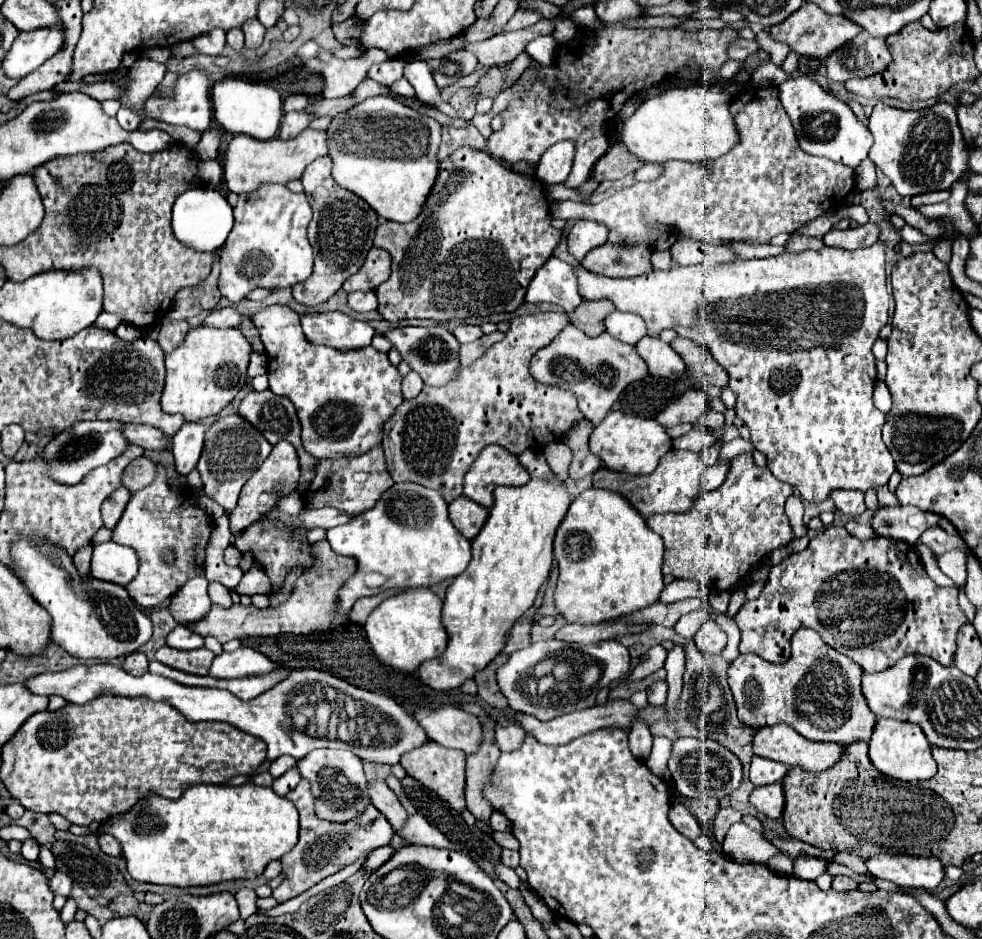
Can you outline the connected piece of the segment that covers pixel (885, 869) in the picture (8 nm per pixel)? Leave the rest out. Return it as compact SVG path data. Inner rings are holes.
M879 853L867 861L873 877L891 881L899 887L935 889L945 879L945 867L937 857L909 857Z

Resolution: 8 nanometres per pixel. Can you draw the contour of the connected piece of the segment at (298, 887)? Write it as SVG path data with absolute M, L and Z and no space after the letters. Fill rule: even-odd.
M301 779L299 785L291 793L287 793L287 799L297 807L297 811L301 815L301 831L299 831L299 843L295 845L295 849L281 857L281 863L283 863L281 875L285 879L277 889L273 889L273 897L277 899L277 903L285 903L285 901L305 893L307 889L311 889L325 877L351 865L365 851L373 851L377 847L387 845L391 841L391 837L395 835L389 821L385 819L385 815L381 815L379 809L375 809L373 805L369 805L363 815L359 815L357 819L347 821L347 823L321 821L313 811L315 799L311 795L309 781L305 781L305 779Z

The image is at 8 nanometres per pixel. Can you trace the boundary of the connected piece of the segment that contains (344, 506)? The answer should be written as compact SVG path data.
M373 447L361 457L343 457L343 459L321 459L317 465L315 479L307 489L307 505L309 507L335 507L345 513L363 513L371 509L381 495L393 485L393 479L385 467L383 447Z

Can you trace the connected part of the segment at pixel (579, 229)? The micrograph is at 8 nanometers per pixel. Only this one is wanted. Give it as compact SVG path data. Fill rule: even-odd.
M579 219L567 233L567 251L577 261L581 261L591 249L603 245L607 241L607 235L609 235L609 229L605 229L605 225L597 221Z

